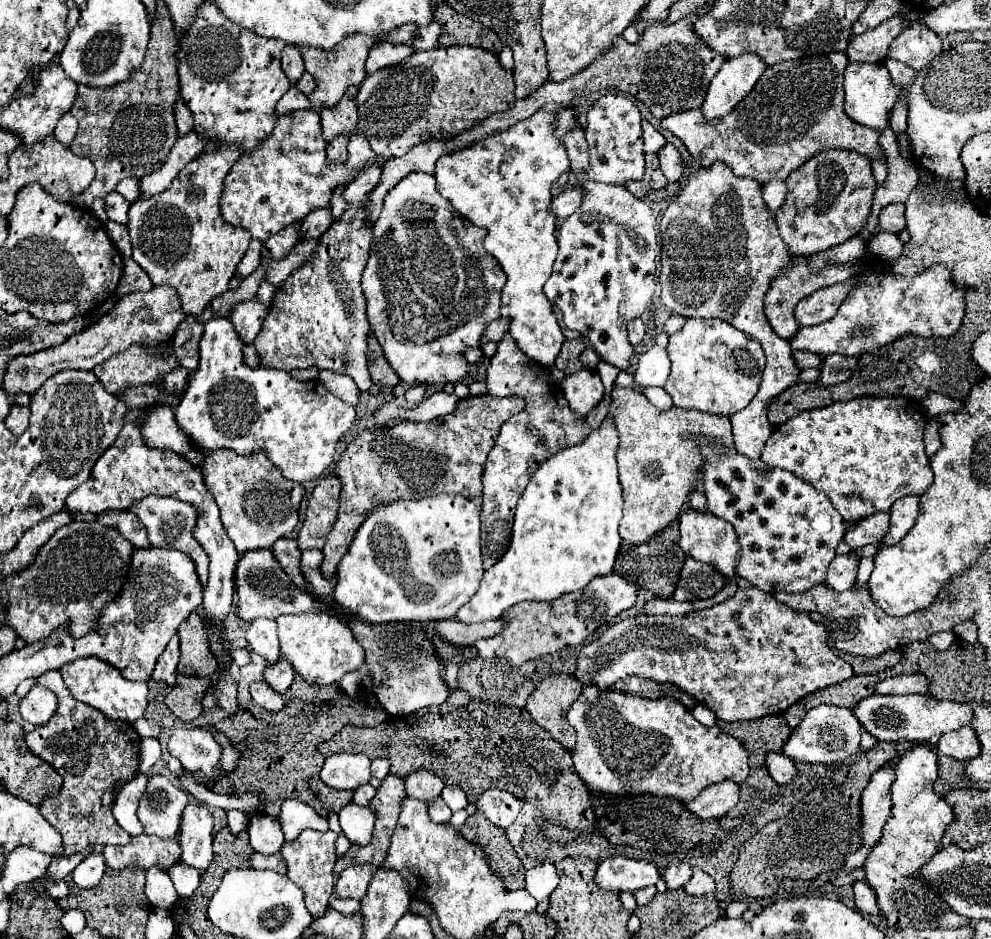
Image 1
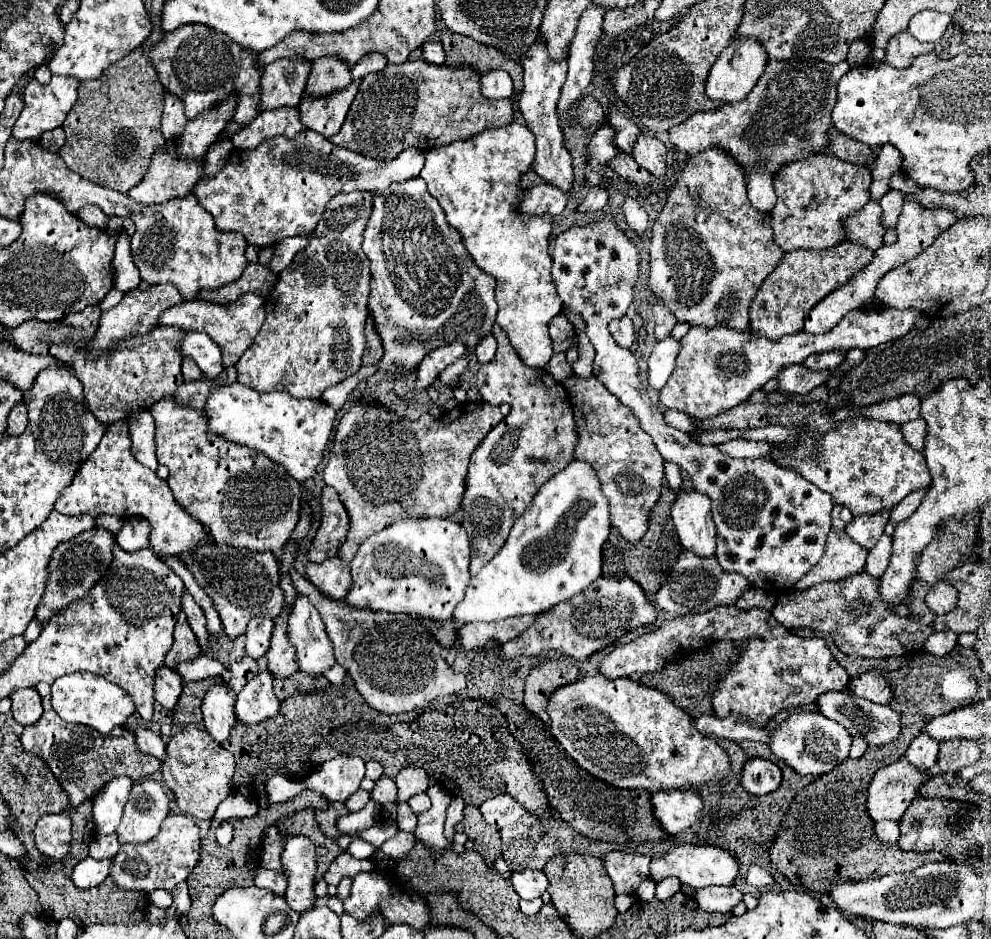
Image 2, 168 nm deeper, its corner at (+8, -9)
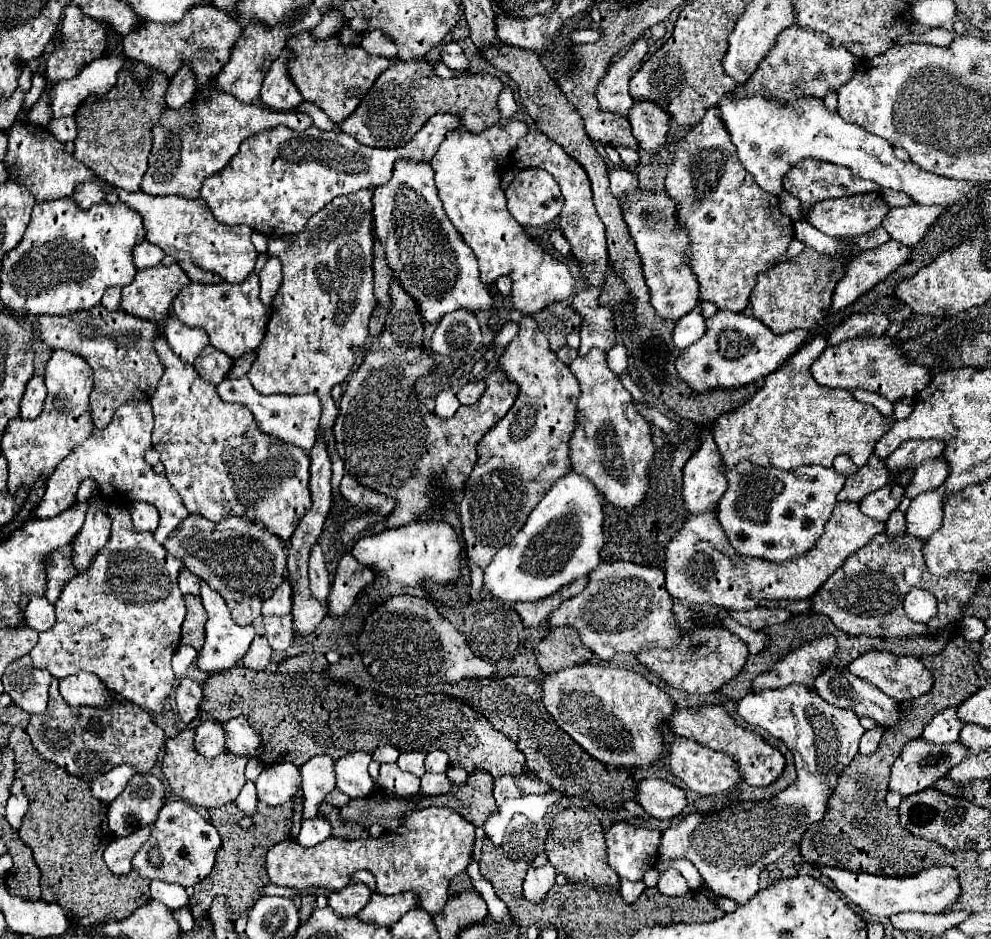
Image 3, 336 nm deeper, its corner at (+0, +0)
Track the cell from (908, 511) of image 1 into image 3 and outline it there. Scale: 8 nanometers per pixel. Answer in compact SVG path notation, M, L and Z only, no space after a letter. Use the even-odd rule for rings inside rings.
M933 459L929 463L923 463L915 471L911 483L905 487L905 497L915 499L917 495L931 491L933 487L939 487L947 479L947 475L949 475L949 467L945 459Z

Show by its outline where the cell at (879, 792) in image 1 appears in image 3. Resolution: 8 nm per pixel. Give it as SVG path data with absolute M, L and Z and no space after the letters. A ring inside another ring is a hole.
M915 739L907 743L897 757L897 761L891 767L891 777L889 777L889 791L899 793L901 797L915 795L927 787L931 787L939 777L945 777L949 769L961 763L961 759L967 757L965 747L961 743L947 743L947 745L935 745L935 743L925 743L925 739Z

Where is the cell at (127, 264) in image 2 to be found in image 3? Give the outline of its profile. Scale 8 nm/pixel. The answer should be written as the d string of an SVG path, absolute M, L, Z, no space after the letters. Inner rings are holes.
M147 241L137 243L133 247L133 263L135 263L137 271L147 269L147 267L155 267L163 257L165 257L165 253L159 247L155 247L155 245L147 243Z

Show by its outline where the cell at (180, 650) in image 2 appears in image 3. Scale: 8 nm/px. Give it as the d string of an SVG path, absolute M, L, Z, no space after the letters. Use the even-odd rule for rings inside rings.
M185 595L185 605L187 605L187 617L181 629L181 645L191 645L197 651L201 651L201 647L205 645L207 613L201 605L201 599L195 595Z

